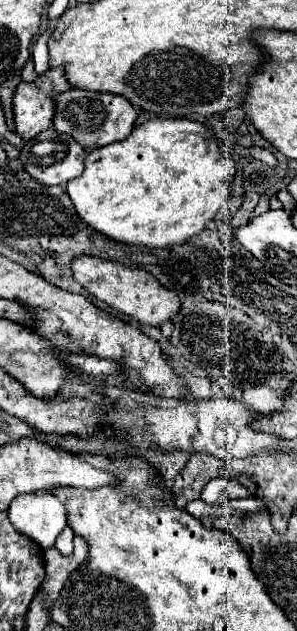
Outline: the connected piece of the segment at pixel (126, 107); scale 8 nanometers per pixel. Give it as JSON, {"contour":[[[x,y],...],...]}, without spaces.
{"contour":[[[70,89],[60,95],[52,95],[52,99],[56,103],[54,129],[58,133],[64,133],[64,135],[76,139],[78,143],[82,143],[82,147],[86,147],[86,151],[92,151],[92,149],[98,149],[98,147],[104,147],[104,145],[110,145],[116,141],[124,141],[132,133],[136,117],[138,117],[134,107],[130,103],[126,103],[126,99],[122,99],[120,95]]]}

